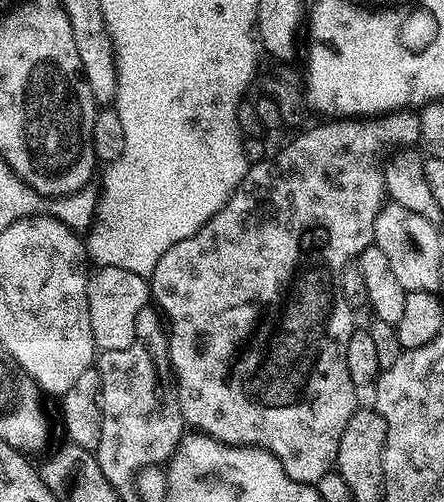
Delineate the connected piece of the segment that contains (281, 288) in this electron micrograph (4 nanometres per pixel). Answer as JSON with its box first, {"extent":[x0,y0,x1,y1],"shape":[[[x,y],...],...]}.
{"extent":[148,109,421,485],"shape":[[[410,109],[388,113],[373,121],[322,121],[319,127],[300,132],[275,155],[273,152],[264,161],[249,164],[246,175],[228,202],[203,227],[196,229],[192,237],[176,241],[176,245],[172,245],[172,249],[156,261],[156,269],[148,276],[149,294],[168,328],[168,367],[178,386],[178,408],[187,428],[209,435],[220,443],[227,443],[229,447],[264,449],[272,453],[280,465],[284,465],[284,473],[288,473],[288,477],[297,483],[316,485],[320,477],[335,470],[340,453],[340,436],[344,434],[348,421],[352,421],[352,413],[360,406],[359,388],[354,387],[352,377],[348,377],[348,337],[352,337],[356,330],[356,311],[348,305],[348,301],[344,301],[340,277],[344,265],[355,262],[358,254],[374,242],[376,217],[388,199],[382,158],[389,151],[397,152],[409,148],[414,142],[417,144],[421,138],[420,118]]]}

